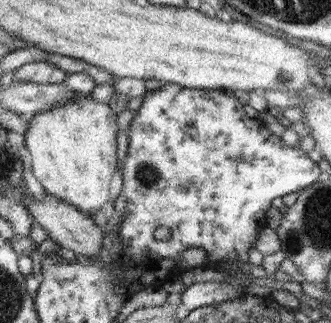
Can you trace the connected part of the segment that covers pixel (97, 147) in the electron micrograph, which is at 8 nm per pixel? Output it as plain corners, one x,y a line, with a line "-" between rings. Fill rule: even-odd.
81,95
81,99
74,99
69,103
58,104
57,107
34,115
29,121
29,129
25,132
25,145
31,153
33,175
41,182
44,190
71,206
84,212
93,214
97,210
110,212
116,191
111,189
111,180
117,169
117,137
119,126
118,114
111,106
103,102
96,102
89,95

